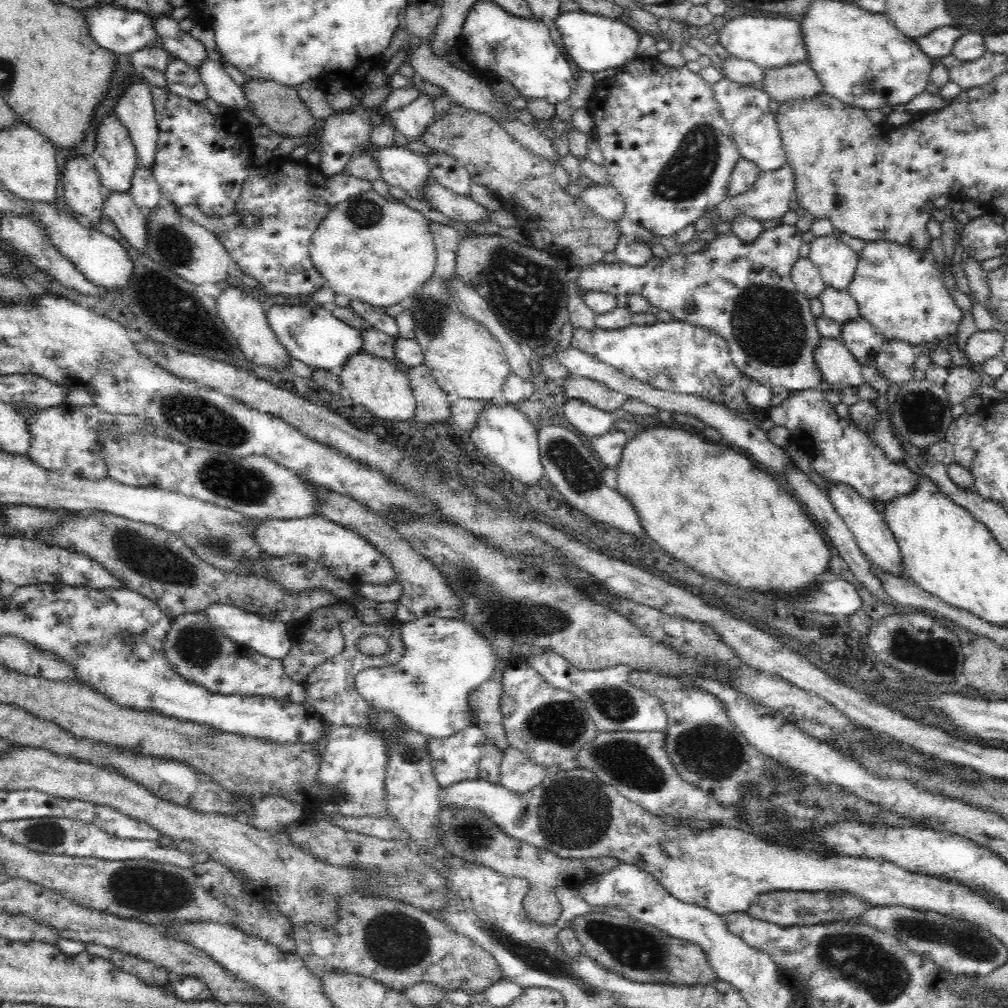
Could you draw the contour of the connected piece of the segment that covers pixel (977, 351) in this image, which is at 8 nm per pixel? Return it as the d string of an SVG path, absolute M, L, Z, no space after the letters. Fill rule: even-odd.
M978 330L974 336L970 336L968 340L968 346L966 346L966 358L964 358L964 366L968 362L972 362L974 366L976 364L984 364L986 360L990 358L996 358L1002 354L1002 348L1004 348L1004 332L998 332L998 330Z

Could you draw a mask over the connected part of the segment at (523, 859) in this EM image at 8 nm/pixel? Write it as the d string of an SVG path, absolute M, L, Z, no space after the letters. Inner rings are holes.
M440 808L440 830L444 834L444 840L448 840L448 852L454 856L460 856L462 860L468 860L472 864L488 866L502 876L520 876L530 882L530 894L522 898L522 906L526 916L540 924L540 926L552 926L562 914L560 902L554 894L554 890L568 884L580 884L582 880L590 880L594 876L602 876L618 866L618 858L590 858L590 860L566 860L556 856L554 852L548 852L546 848L536 848L532 844L526 844L522 840L510 838L492 820L488 820L484 814L470 812L466 808L458 808L452 812L452 808Z

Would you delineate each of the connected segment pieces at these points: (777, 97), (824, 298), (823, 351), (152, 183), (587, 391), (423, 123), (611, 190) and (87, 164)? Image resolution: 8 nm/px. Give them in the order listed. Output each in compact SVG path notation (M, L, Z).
M808 62L792 64L786 68L768 68L764 70L764 80L760 86L770 102L776 104L818 98L820 94L824 94L820 76L816 76Z
M826 286L820 294L820 302L822 302L822 310L824 310L824 318L834 320L838 324L846 324L852 320L860 320L860 308L858 302L854 300L854 296L848 290L836 290Z
M820 338L814 360L828 384L842 384L842 388L858 388L866 382L866 368L858 364L858 360L850 354L842 340Z
M138 164L134 176L132 176L132 188L130 188L130 196L134 198L134 202L150 212L154 210L158 204L162 204L162 192L160 192L160 186L152 174L152 170L144 168Z
M568 376L566 380L562 380L562 386L568 400L582 400L602 412L610 412L612 416L616 416L616 410L622 408L628 400L626 394L614 392L600 382L578 376Z
M418 96L408 106L394 110L388 118L394 122L396 130L408 140L422 140L422 134L428 130L430 122L436 116L436 102L432 96Z
M586 184L580 198L588 208L592 208L604 220L618 222L618 220L622 220L626 216L624 200L622 200L620 192L612 184L606 184L606 186Z
M72 156L62 172L64 178L64 202L80 216L98 224L104 216L106 192L100 184L100 176L92 158Z

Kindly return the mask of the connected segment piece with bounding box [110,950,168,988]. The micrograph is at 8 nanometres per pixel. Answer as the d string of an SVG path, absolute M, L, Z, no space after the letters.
M118 950L110 954L110 962L114 966L118 966L118 970L136 976L144 986L162 988L168 982L168 972L164 970L164 966L158 966L156 962L146 962L146 960L140 960L136 956L122 954Z

